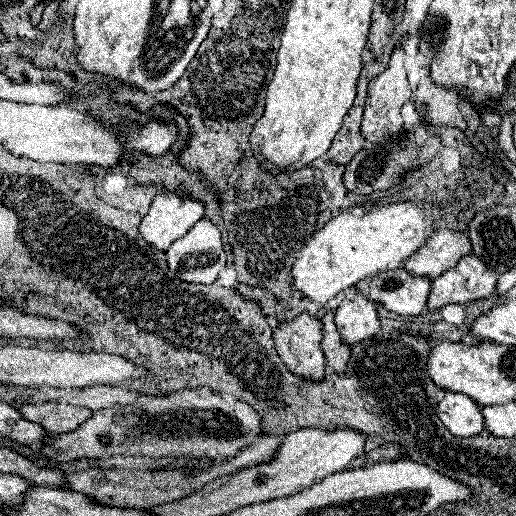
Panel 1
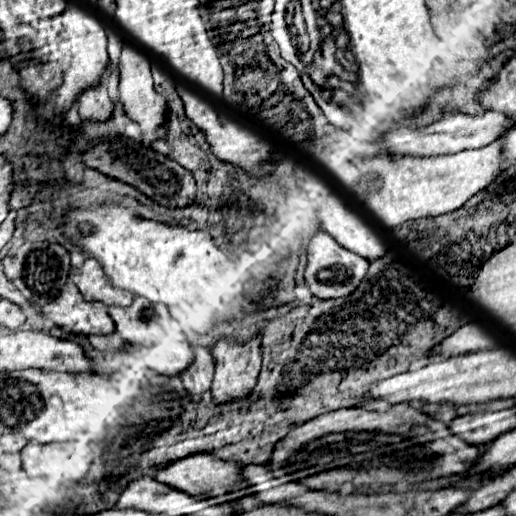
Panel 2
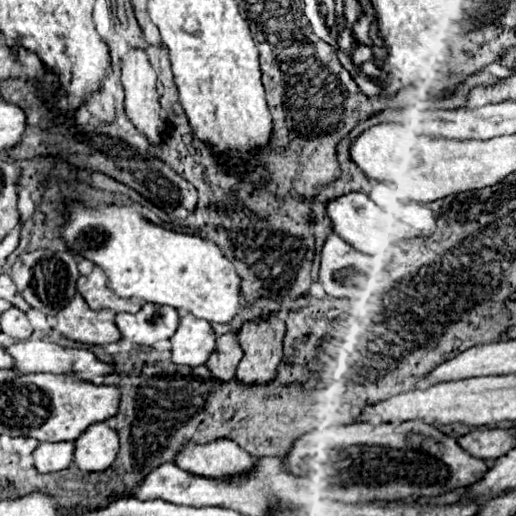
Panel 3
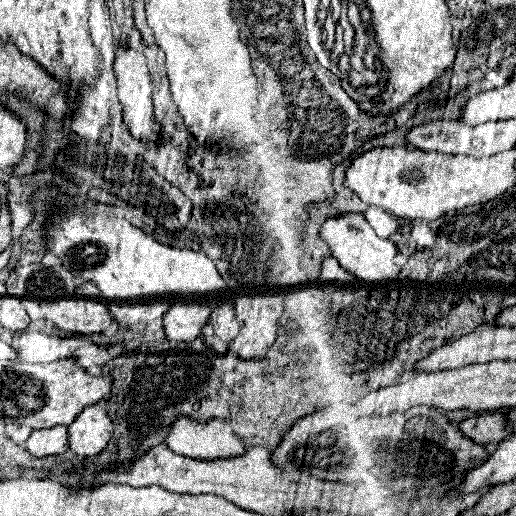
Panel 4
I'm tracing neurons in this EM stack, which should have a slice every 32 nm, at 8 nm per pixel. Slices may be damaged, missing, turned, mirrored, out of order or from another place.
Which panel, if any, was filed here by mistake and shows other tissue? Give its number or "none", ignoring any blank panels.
none

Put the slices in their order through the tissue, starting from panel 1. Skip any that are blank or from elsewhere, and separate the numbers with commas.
1, 2, 3, 4

